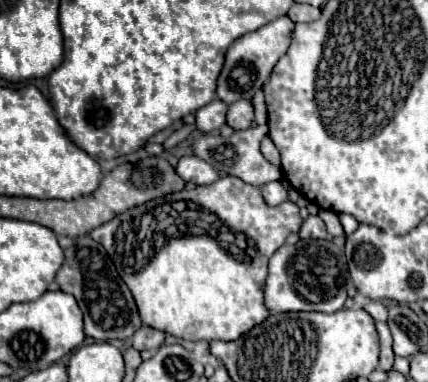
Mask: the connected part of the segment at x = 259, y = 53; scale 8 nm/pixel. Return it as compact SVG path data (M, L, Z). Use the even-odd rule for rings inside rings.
M281 16L265 26L261 26L257 32L249 32L241 38L237 38L229 52L225 54L225 66L219 74L217 80L217 98L223 100L225 104L233 104L237 100L251 100L255 92L263 86L263 82L269 78L273 66L277 60L287 52L291 44L291 32L293 32L293 22L287 16Z

